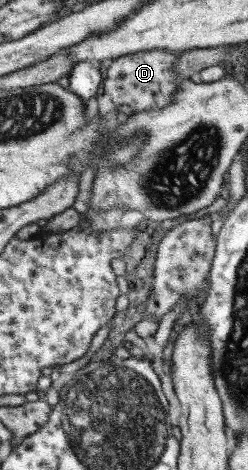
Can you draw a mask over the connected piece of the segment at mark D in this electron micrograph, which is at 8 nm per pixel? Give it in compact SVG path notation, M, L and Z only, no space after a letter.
M157 48L132 54L117 56L110 60L110 65L104 72L100 89L110 96L116 109L121 115L162 108L171 101L173 92L179 87L182 78L173 76L171 66L175 63L180 52L170 52Z

